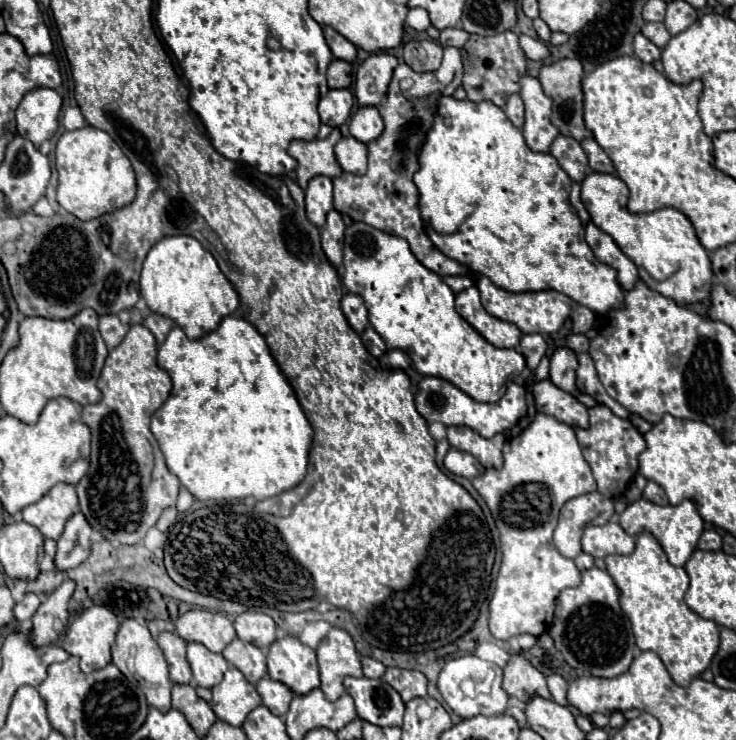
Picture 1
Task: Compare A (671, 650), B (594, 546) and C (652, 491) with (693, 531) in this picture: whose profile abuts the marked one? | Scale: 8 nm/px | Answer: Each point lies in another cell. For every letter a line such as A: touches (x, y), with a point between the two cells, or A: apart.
A: touches (662, 548)
B: touches (624, 529)
C: touches (654, 502)

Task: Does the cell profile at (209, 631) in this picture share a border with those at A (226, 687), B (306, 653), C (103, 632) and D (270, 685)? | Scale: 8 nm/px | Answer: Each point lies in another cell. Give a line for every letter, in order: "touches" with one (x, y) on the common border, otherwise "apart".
A: apart
B: apart
C: apart
D: apart

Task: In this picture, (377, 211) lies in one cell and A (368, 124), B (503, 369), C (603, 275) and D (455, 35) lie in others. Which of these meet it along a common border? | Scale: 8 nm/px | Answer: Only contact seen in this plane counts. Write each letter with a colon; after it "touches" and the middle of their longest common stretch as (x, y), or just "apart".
A: touches (383, 126)
B: touches (405, 240)
C: touches (419, 198)
D: touches (452, 46)

